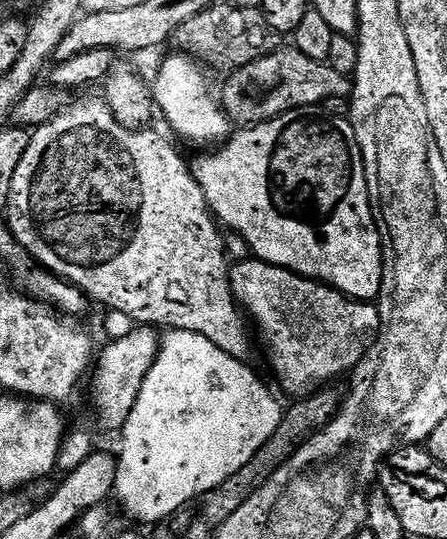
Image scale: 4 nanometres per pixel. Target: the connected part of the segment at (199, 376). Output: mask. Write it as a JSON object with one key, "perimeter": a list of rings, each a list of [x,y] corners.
{"perimeter":[[[176,329],[168,332],[162,338],[155,362],[149,367],[149,371],[141,383],[137,401],[133,403],[133,411],[128,415],[127,421],[122,427],[123,450],[117,453],[119,470],[115,476],[113,497],[114,500],[119,500],[120,507],[133,520],[151,521],[150,523],[164,521],[166,517],[173,515],[182,505],[189,503],[197,495],[201,495],[205,491],[213,491],[218,485],[225,483],[225,479],[229,479],[229,475],[237,475],[237,471],[241,471],[241,467],[245,467],[245,463],[249,463],[249,459],[253,459],[253,455],[257,455],[257,451],[261,451],[265,439],[269,439],[269,435],[273,435],[273,431],[277,431],[285,412],[284,406],[282,404],[279,406],[278,399],[263,386],[262,379],[249,366],[250,364],[238,361],[233,355],[221,351],[221,347],[209,343],[209,339],[205,339],[205,335],[200,333]]]}

